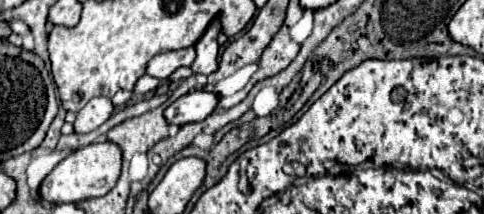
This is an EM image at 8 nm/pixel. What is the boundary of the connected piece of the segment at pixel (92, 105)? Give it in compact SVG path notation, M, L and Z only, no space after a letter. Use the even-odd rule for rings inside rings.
M92 98L76 116L76 122L74 122L74 132L76 134L86 134L86 132L92 132L96 130L98 126L102 126L110 114L112 114L114 106L110 102L110 98Z

